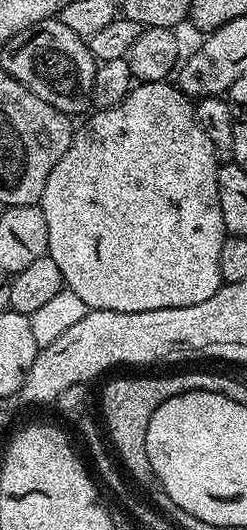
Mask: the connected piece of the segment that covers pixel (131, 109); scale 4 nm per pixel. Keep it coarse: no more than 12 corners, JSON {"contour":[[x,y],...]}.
{"contour":[[134,85],[39,203],[89,310],[211,300],[219,155],[189,95]]}

